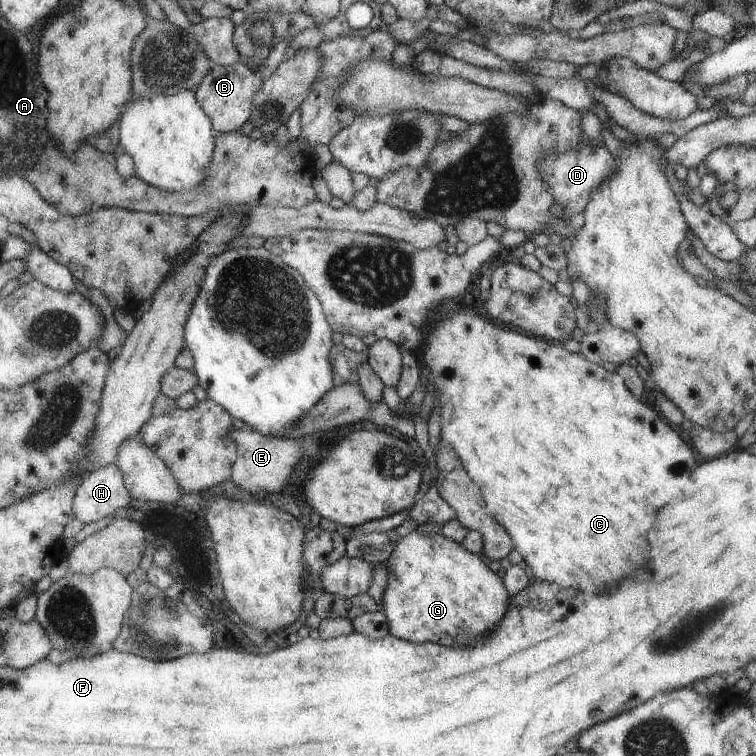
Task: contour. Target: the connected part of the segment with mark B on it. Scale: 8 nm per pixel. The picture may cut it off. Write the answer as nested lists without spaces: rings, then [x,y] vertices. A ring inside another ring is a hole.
[[[241,62],[230,66],[214,65],[195,90],[200,108],[213,122],[213,131],[223,134],[240,130],[242,124],[252,115],[252,98],[262,83],[257,73]]]

